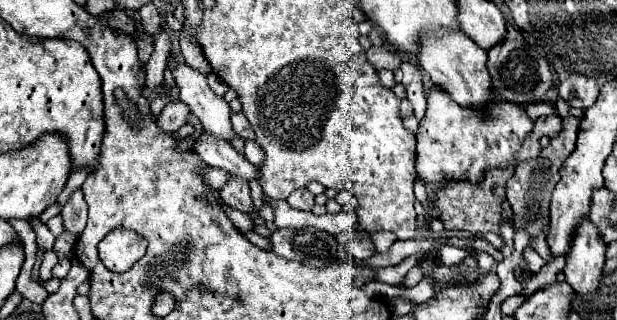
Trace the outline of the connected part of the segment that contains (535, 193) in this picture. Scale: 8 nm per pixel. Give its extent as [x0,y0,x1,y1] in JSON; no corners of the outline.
[507,98,579,236]

